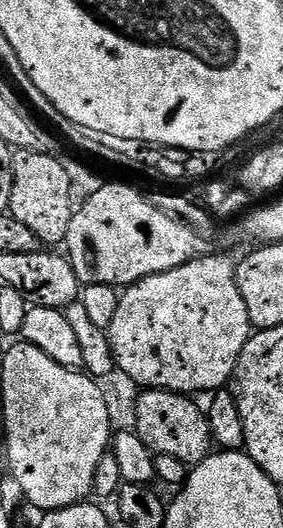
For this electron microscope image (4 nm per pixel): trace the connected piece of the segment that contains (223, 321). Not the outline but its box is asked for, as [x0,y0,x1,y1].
[107,253,251,396]

